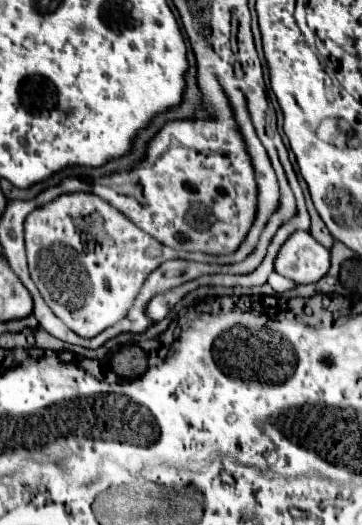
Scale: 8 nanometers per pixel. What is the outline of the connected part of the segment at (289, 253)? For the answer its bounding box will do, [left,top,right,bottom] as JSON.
[274,231,330,285]

